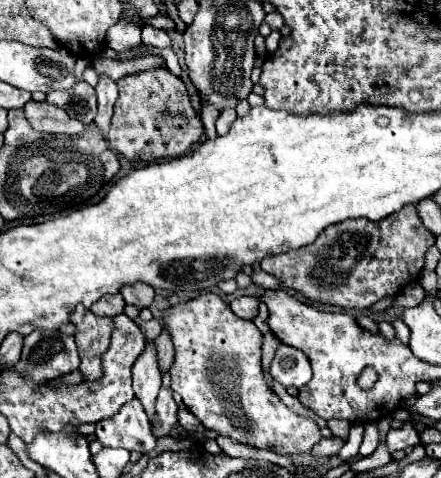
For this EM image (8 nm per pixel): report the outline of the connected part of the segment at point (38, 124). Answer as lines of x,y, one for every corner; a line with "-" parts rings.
30,100
24,106
26,120
34,130
48,132
48,134
68,134
68,136
78,136
84,132
84,124
76,122
76,118
70,118
64,110
50,102
36,102

